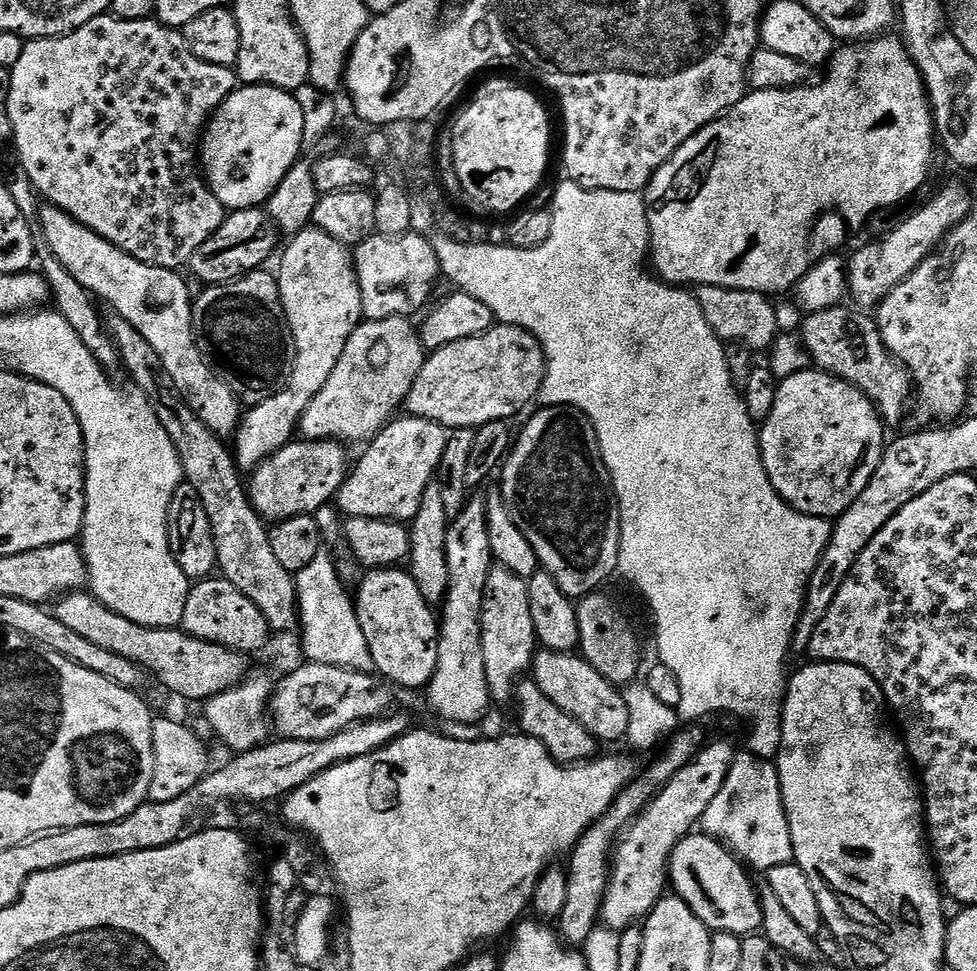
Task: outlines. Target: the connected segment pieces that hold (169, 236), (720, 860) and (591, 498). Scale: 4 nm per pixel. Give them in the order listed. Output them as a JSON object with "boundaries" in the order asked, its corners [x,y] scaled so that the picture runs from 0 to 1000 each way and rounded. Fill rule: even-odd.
{"boundaries":[[[[107,14],[88,23],[80,31],[70,33],[67,37],[47,37],[33,39],[26,44],[23,60],[18,60],[18,68],[11,70],[10,101],[6,108],[10,129],[13,131],[13,144],[17,148],[20,169],[27,173],[31,187],[37,197],[52,213],[61,214],[70,222],[74,222],[81,231],[96,237],[108,249],[121,253],[129,262],[141,266],[141,270],[149,270],[154,274],[184,278],[191,273],[193,266],[227,233],[231,215],[223,204],[213,195],[213,186],[207,180],[203,168],[203,149],[213,125],[227,109],[227,105],[244,90],[244,79],[237,70],[219,68],[215,64],[207,64],[194,51],[187,32],[172,29],[163,21],[123,21],[120,16]]],[[[706,859],[696,867],[684,891],[686,915],[729,960],[746,960],[758,966],[777,961],[781,954],[781,935],[775,911],[770,911],[767,895],[732,861]]],[[[560,418],[552,421],[540,433],[540,438],[527,450],[526,456],[514,479],[514,485],[511,487],[512,498],[510,505],[516,510],[518,521],[522,525],[522,529],[526,533],[526,538],[530,542],[530,546],[534,546],[534,550],[538,550],[538,558],[542,558],[542,562],[547,562],[547,571],[551,575],[553,585],[563,591],[563,595],[567,595],[567,599],[571,599],[571,604],[575,604],[575,608],[580,614],[586,616],[597,616],[604,611],[611,609],[618,600],[633,589],[633,566],[635,565],[635,522],[631,516],[631,506],[626,499],[624,488],[620,484],[620,476],[614,467],[614,456],[612,455],[612,447],[608,443],[608,439],[603,435],[601,428],[597,428],[590,420],[574,418],[571,420],[562,420]]]]}

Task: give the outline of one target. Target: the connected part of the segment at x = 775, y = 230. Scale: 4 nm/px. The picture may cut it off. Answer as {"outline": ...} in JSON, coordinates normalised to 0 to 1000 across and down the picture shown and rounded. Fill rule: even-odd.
{"outline":[[[906,35],[895,41],[868,43],[857,48],[845,67],[847,75],[840,87],[832,91],[785,91],[767,94],[732,126],[724,128],[710,138],[691,159],[675,173],[658,199],[659,211],[663,213],[663,241],[665,244],[665,272],[671,275],[670,283],[689,295],[715,295],[726,292],[732,297],[750,297],[769,301],[810,302],[819,287],[838,268],[859,261],[860,254],[871,245],[896,218],[921,210],[933,202],[946,189],[950,181],[950,168],[954,165],[956,148],[955,114],[951,108],[950,94],[942,77],[941,68],[929,58],[924,40],[920,36]]]}

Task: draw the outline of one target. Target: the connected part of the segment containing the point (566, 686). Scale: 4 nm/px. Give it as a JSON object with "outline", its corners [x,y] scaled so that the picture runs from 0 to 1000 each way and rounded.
{"outline":[[[550,670],[545,678],[542,689],[544,699],[549,701],[551,711],[571,727],[571,731],[579,731],[588,744],[596,744],[600,752],[610,759],[611,763],[638,763],[645,748],[645,731],[641,731],[638,712],[632,705],[625,704],[597,676],[583,671]]]}

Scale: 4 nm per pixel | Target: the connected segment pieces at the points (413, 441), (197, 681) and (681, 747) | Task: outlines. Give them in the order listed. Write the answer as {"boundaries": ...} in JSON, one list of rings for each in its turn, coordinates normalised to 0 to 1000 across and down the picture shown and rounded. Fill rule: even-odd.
{"boundaries":[[[[410,427],[408,430],[402,432],[393,442],[386,447],[385,452],[376,458],[377,461],[373,465],[373,471],[368,476],[363,477],[362,483],[359,485],[352,499],[348,502],[346,508],[346,523],[353,532],[365,531],[366,533],[387,533],[388,536],[408,536],[410,538],[421,538],[428,529],[428,521],[432,521],[432,509],[436,509],[436,501],[440,501],[446,493],[446,486],[450,482],[450,473],[456,463],[456,455],[459,454],[460,442],[453,441],[450,437],[445,437],[439,433],[433,433],[427,428]]],[[[79,608],[71,610],[58,617],[55,622],[55,629],[59,641],[66,642],[71,649],[77,649],[84,657],[105,665],[113,669],[113,674],[122,674],[124,678],[130,678],[141,686],[145,686],[157,697],[160,696],[180,717],[188,721],[205,721],[211,723],[240,706],[244,706],[255,695],[255,677],[249,671],[241,671],[231,665],[223,665],[219,661],[207,661],[207,657],[199,657],[193,651],[178,647],[150,647],[141,641],[133,641],[133,636],[125,636],[113,624],[108,624],[100,615],[94,613],[90,608]]],[[[704,748],[693,753],[692,757],[683,763],[679,771],[680,780],[668,789],[667,795],[661,796],[660,799],[658,796],[643,807],[639,815],[633,818],[624,834],[620,834],[618,841],[611,849],[607,849],[585,874],[583,878],[585,887],[579,890],[581,901],[579,931],[571,946],[571,954],[573,954],[571,963],[578,973],[590,978],[597,977],[600,966],[604,966],[606,959],[615,951],[614,934],[622,920],[622,900],[633,862],[658,836],[663,825],[679,812],[680,806],[690,797],[694,797],[694,793],[698,793],[714,778],[722,765],[723,759],[716,748]]]]}

